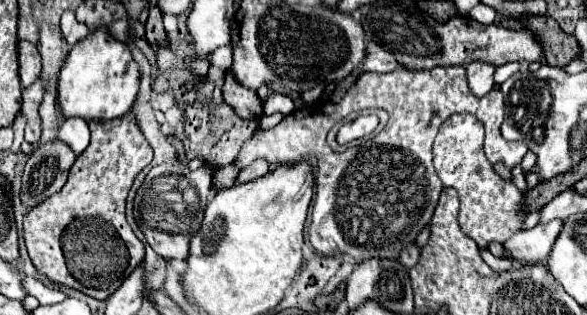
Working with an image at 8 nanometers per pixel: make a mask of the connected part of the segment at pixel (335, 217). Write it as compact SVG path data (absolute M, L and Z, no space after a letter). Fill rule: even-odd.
M435 67L435 69L431 69L431 71L405 71L405 69L397 69L397 71L389 71L389 73L363 73L363 75L349 87L349 91L345 93L345 97L343 97L339 103L325 103L325 105L315 105L315 107L303 107L303 109L297 109L297 111L289 113L279 125L275 125L275 127L271 127L271 129L257 129L257 135L253 135L253 139L247 139L247 141L243 143L243 147L241 147L241 151L239 151L237 159L235 159L235 165L237 165L239 169L245 169L245 167L249 167L249 163L251 163L253 159L257 159L257 157L265 157L271 167L277 167L277 165L283 165L283 163L295 163L295 161L299 161L299 159L311 159L311 161L315 161L315 167L317 167L317 183L315 183L315 201L313 201L313 223L311 223L311 227L309 227L309 241L311 241L311 245L315 247L315 251L325 253L325 255L347 253L347 255L351 255L357 263L359 263L359 261L365 261L365 259L371 259L371 257L389 257L389 259L395 259L395 257L399 257L399 253L401 253L403 247L407 247L409 243L415 241L415 237L419 235L421 227L425 227L425 225L431 221L431 217L433 217L435 205L437 205L439 195L441 195L441 191L443 191L443 185L441 185L441 181L439 181L439 177L437 177L437 173L435 173L435 167L433 167L431 145L433 145L433 139L435 139L435 135L437 135L439 125L441 125L447 117L451 117L453 113L461 113L461 111L473 113L473 115L477 115L477 119L483 121L485 129L483 148L487 159L489 159L491 163L503 161L503 163L511 169L515 163L519 163L519 161L523 159L523 155L527 153L525 143L521 143L521 141L507 141L507 139L501 137L501 131L499 131L499 129L501 129L501 121L503 121L503 95L501 95L501 91L499 91L499 89L493 89L493 91L489 91L489 95L475 97L475 95L469 91L469 85L467 85L467 79L465 79L465 67ZM369 107L379 107L379 109L385 109L385 111L389 113L389 121L387 121L385 129L383 129L381 133L377 133L375 137L371 137L369 141L365 141L363 147L349 147L349 149L343 151L343 153L333 151L333 149L325 143L325 137L327 137L329 129L331 129L335 123L339 123L343 117L347 117L349 113L359 111L359 109L369 109Z

